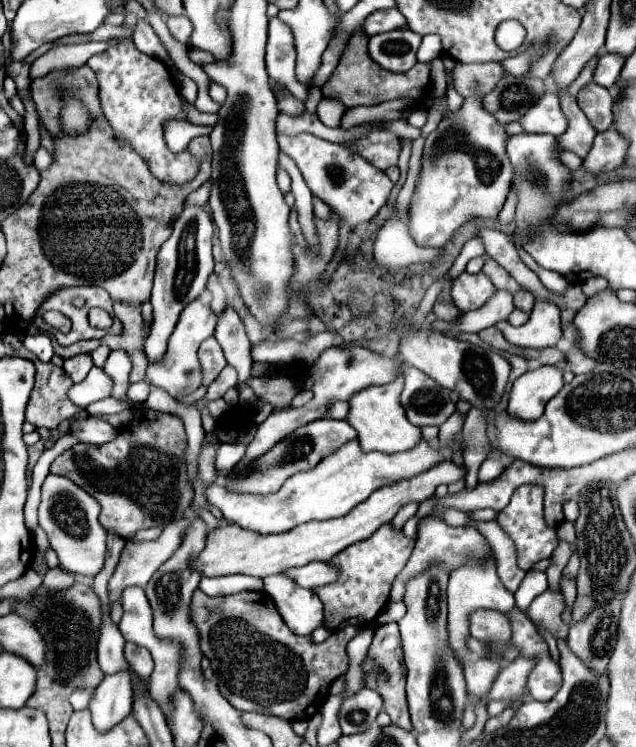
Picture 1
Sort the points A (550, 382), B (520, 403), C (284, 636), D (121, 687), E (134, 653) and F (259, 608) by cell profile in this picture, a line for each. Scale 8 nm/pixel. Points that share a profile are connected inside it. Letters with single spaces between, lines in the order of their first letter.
A B
C F
D
E

